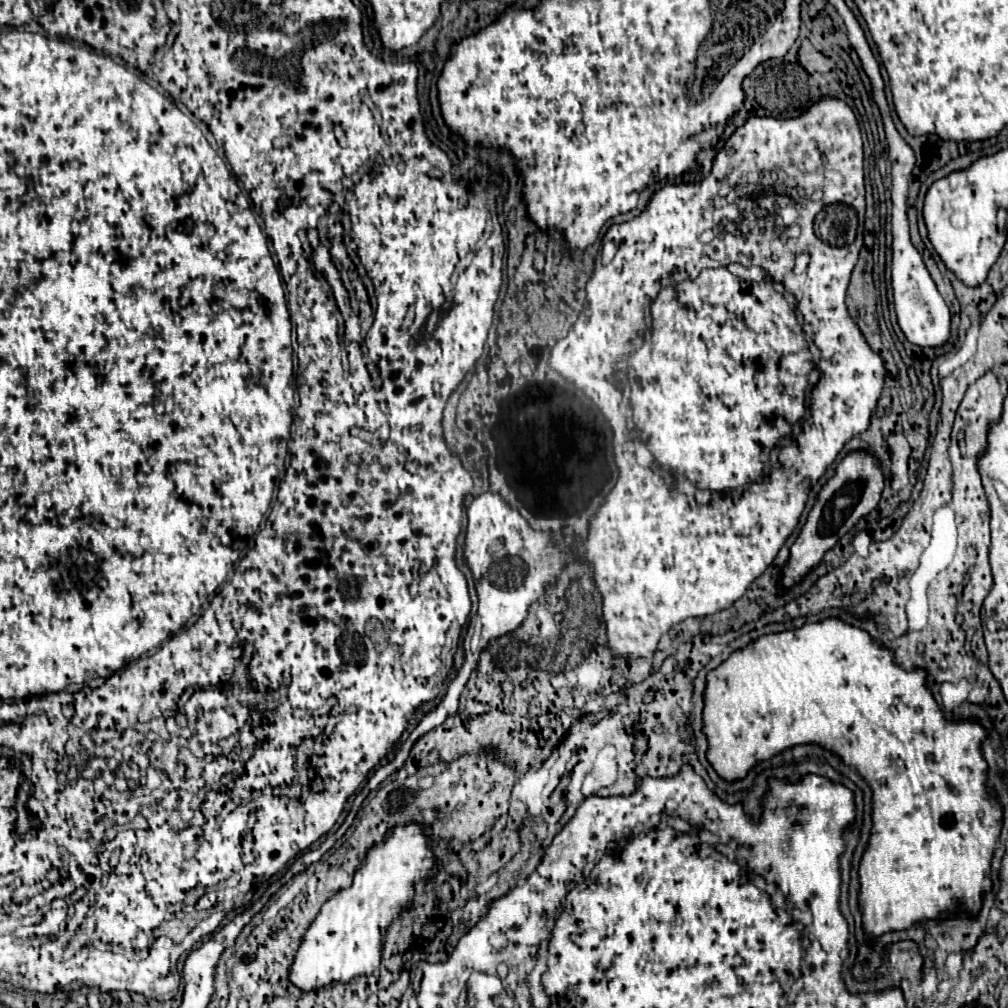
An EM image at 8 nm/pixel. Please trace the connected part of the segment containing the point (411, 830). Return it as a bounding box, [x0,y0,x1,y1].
[290,824,436,990]

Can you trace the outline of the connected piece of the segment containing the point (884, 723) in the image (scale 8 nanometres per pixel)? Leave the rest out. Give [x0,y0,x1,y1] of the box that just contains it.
[704,618,1002,936]

